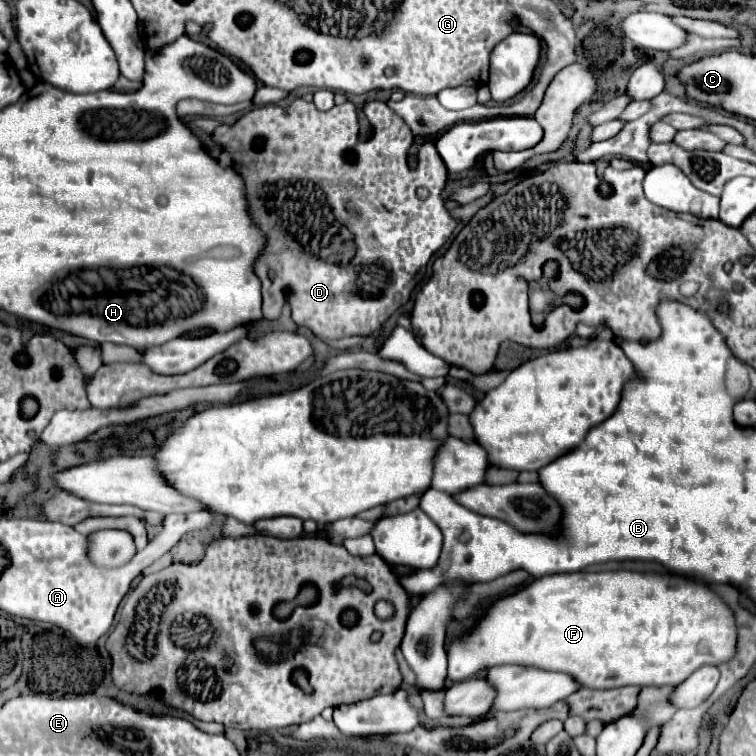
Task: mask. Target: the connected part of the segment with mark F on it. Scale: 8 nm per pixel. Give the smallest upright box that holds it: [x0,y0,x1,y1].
[448,570,734,690]

